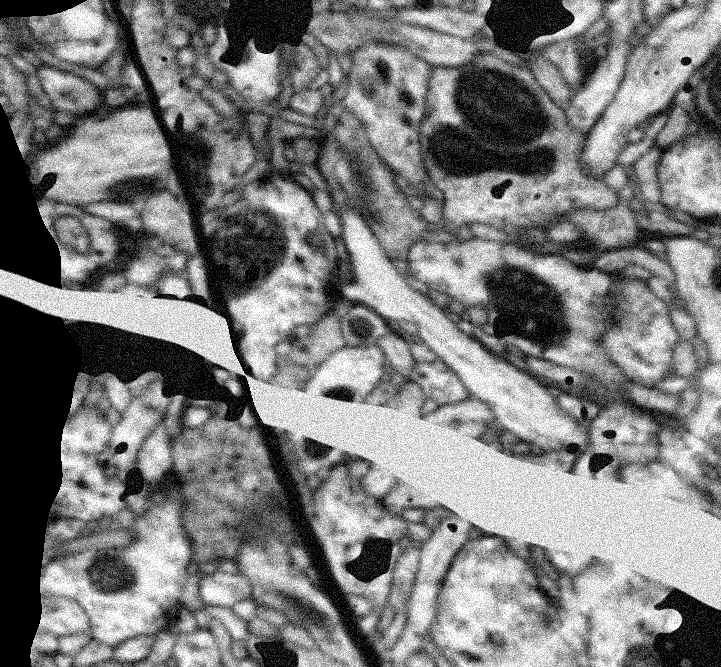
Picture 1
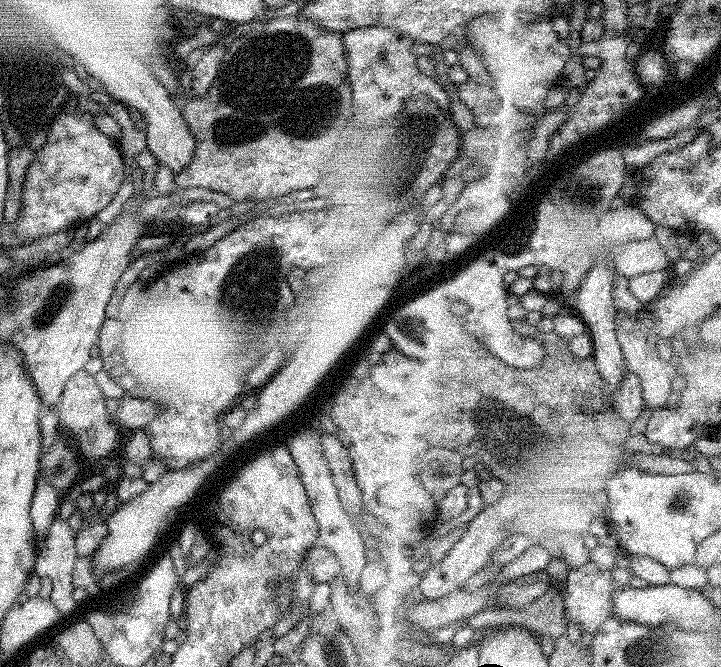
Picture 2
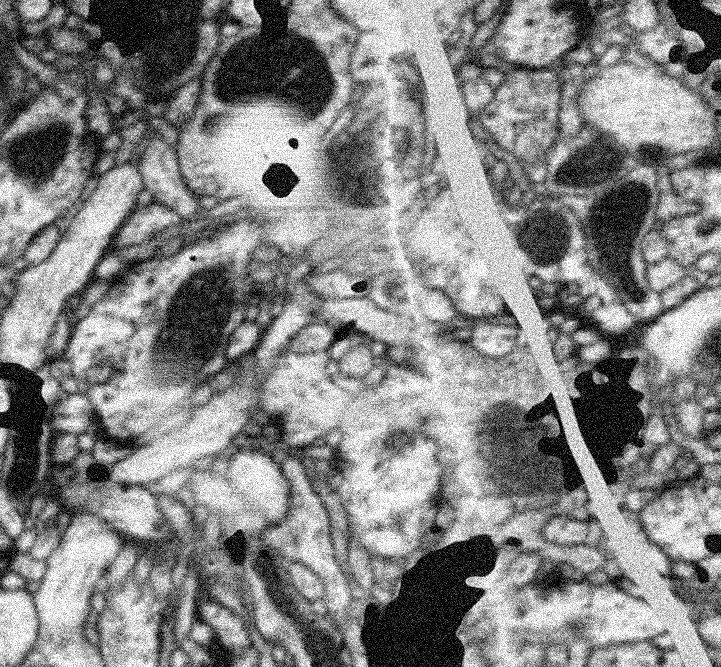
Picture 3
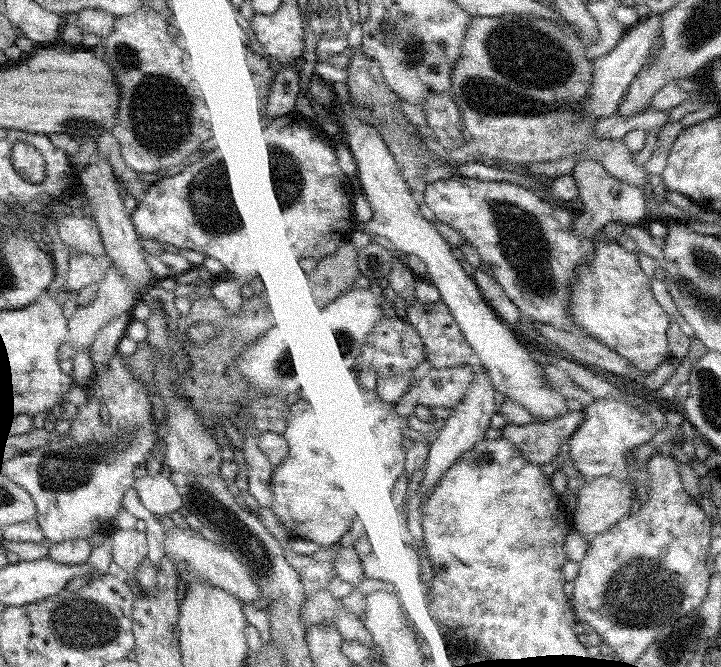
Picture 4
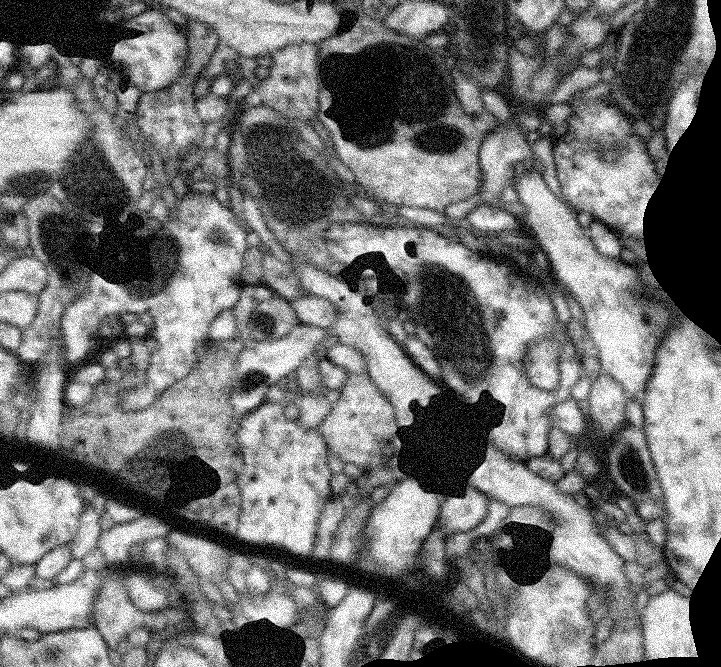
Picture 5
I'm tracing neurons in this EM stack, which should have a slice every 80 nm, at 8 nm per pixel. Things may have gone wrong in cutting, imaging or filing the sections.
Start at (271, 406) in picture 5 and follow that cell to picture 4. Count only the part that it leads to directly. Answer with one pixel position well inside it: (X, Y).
(314, 491)

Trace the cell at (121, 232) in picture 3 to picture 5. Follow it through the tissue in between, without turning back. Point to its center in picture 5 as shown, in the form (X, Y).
(494, 219)

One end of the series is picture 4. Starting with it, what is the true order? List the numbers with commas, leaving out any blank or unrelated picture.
4, 1, 2, 5, 3

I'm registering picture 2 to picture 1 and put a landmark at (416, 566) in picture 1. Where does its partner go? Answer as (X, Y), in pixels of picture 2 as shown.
(328, 455)

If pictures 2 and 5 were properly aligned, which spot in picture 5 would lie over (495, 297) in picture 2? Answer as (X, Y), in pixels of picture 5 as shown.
(157, 340)

